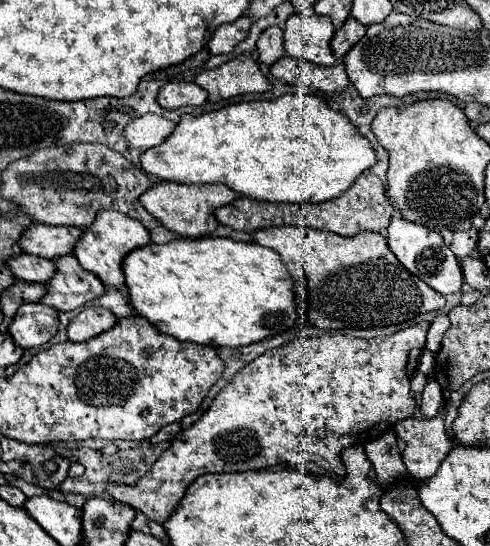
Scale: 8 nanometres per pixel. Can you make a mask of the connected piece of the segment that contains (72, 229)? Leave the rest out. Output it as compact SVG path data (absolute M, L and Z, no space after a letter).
M32 224L20 236L20 248L26 254L36 254L40 258L58 258L70 254L82 230L76 226L44 226Z

